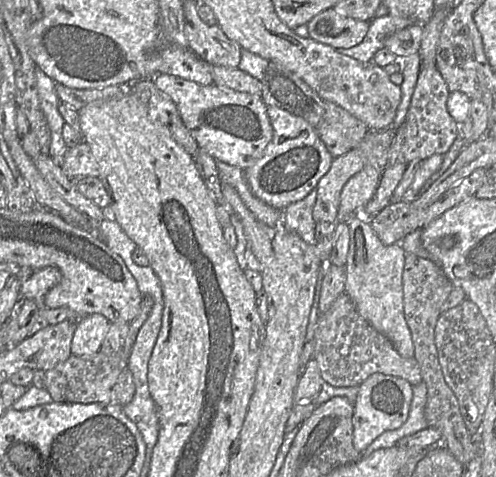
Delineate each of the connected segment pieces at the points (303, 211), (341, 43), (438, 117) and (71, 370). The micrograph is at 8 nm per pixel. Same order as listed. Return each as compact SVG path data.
M313 190L307 197L294 202L282 212L282 225L286 230L298 234L306 243L316 244L313 208L317 193Z
M330 8L315 15L304 26L308 38L337 50L359 45L368 32L369 22L343 17L335 8Z
M421 60L421 68L405 122L395 128L395 136L389 150L388 165L373 199L358 211L356 217L371 218L386 206L393 198L394 191L399 185L406 165L411 162L421 162L435 154L446 153L458 137L458 126L448 112L447 100L451 92L435 66L424 67Z
M142 296L141 311L131 322L110 323L99 352L93 356L71 355L56 367L46 371L45 389L54 402L78 404L113 404L124 407L133 398L135 385L128 367L129 357L137 334L153 307L153 299Z

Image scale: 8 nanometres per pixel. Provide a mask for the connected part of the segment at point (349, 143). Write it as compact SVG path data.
M269 62L262 83L261 97L265 104L305 119L316 130L334 158L345 156L359 148L360 143L371 132L364 122L337 104L323 100L300 77L281 65Z

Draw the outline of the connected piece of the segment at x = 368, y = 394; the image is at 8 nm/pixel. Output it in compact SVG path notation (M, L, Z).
M375 373L359 385L353 403L353 446L362 453L382 433L399 428L407 419L413 385L399 377Z

